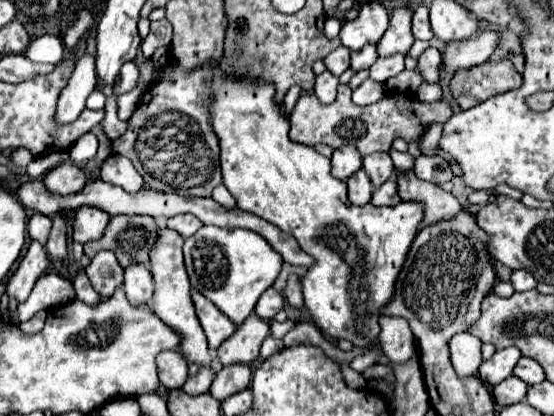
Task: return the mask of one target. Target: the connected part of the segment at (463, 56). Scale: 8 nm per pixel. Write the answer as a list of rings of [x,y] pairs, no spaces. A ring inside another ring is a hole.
[[[479,29],[471,41],[447,43],[441,57],[441,69],[447,73],[457,73],[481,65],[489,59],[491,49],[495,49],[495,33],[491,29]]]

